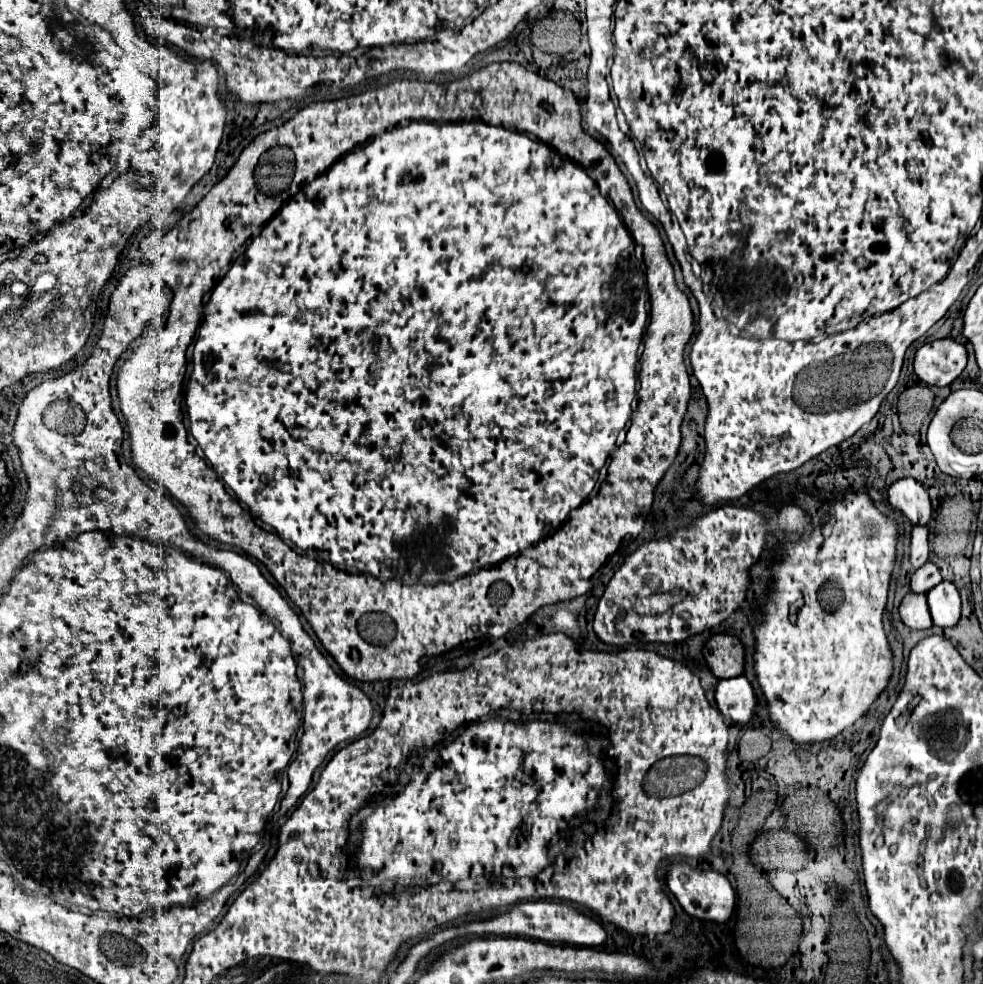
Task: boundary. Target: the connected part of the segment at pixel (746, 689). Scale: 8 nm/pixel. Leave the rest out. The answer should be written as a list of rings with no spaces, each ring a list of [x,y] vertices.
[[[736,676],[730,680],[720,680],[716,686],[718,710],[732,722],[748,724],[758,706],[756,692],[746,676]]]

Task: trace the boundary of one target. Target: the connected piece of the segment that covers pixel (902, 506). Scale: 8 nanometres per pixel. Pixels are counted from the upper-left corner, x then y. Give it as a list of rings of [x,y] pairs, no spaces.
[[[902,478],[888,490],[888,502],[894,510],[902,512],[910,524],[926,526],[932,514],[928,492],[914,478]]]

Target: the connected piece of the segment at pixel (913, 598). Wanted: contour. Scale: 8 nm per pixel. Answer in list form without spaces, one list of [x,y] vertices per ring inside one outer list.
[[[906,594],[900,604],[900,618],[912,630],[926,630],[932,626],[924,594]]]

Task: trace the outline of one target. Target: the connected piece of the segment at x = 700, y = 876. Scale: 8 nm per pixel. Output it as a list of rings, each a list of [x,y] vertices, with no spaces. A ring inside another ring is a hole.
[[[672,864],[670,872],[666,876],[666,884],[670,888],[670,892],[676,896],[676,900],[680,902],[680,906],[694,918],[698,920],[710,920],[710,922],[718,922],[724,924],[732,918],[734,910],[736,910],[736,894],[734,888],[730,886],[730,882],[726,880],[726,876],[710,870],[710,872],[698,872],[690,866],[682,866],[682,864]]]

